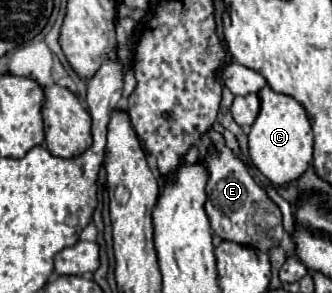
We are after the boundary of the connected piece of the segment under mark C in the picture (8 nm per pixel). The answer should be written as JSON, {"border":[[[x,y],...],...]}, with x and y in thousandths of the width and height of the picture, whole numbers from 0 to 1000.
{"border":[[[807,294],[783,307],[783,389],[747,457],[765,567],[837,642],[898,614],[940,553],[940,437],[916,369],[873,328],[831,321]]]}

